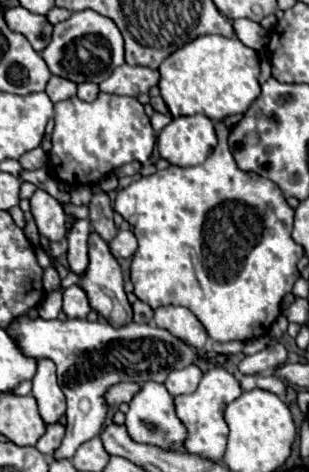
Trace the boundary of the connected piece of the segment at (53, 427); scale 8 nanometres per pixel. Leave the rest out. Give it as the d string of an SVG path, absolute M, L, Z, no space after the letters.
M50 424L46 426L46 432L40 436L40 440L36 442L36 450L44 456L52 456L54 450L60 446L62 436L64 436L64 426L62 424Z

